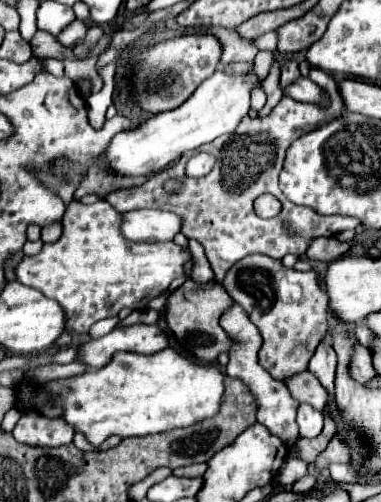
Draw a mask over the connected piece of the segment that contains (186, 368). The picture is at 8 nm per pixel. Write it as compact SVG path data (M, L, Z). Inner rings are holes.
M173 348L151 356L117 352L113 360L99 370L47 382L39 388L39 400L45 400L47 394L55 404L63 404L63 418L73 424L77 432L83 432L91 444L99 446L111 434L121 438L145 436L187 428L213 418L219 414L221 396L225 394L225 374L213 364L185 358Z

